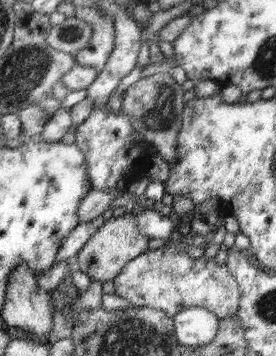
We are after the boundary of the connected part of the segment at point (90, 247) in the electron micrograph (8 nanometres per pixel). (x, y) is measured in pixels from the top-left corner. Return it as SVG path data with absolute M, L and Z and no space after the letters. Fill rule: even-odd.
M125 215L117 219L111 218L82 246L74 257L76 268L91 276L92 280L106 282L115 280L122 268L138 255L148 251L149 237L144 235L137 226L134 216Z

